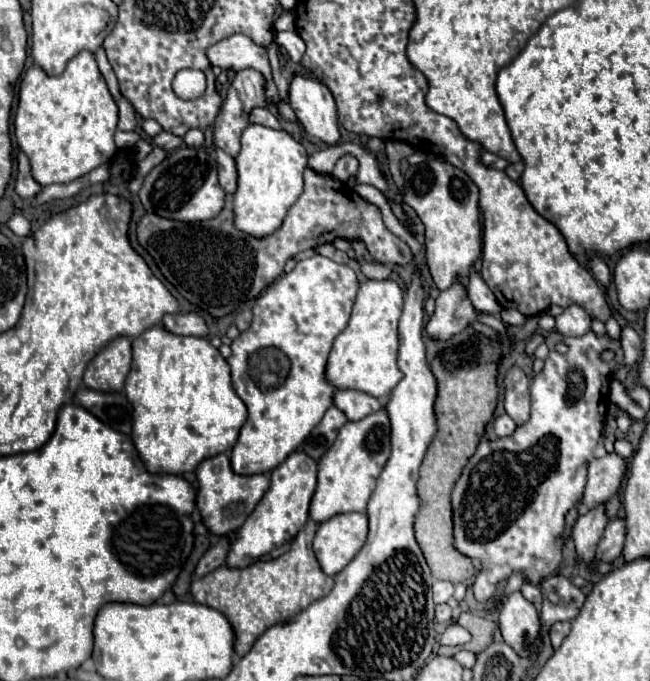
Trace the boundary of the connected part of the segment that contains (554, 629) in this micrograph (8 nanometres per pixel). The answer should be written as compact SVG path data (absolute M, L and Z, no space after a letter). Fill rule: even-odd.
M559 621L559 623L553 623L553 625L551 625L549 637L551 637L553 649L557 649L557 647L561 645L561 641L569 635L569 631L571 631L571 623L569 623L569 621Z

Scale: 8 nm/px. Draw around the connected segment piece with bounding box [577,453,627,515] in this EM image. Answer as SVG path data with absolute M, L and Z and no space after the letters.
M607 453L601 459L593 459L589 463L589 479L579 501L579 515L603 505L607 499L617 495L623 475L625 475L625 461L617 453Z

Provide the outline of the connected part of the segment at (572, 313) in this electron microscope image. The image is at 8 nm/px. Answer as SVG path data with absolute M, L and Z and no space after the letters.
M571 305L557 317L557 331L565 337L585 335L591 331L591 317L579 305Z

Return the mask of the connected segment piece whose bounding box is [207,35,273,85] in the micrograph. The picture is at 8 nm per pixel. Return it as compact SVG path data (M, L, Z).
M231 35L217 45L207 49L207 57L211 65L217 65L221 69L233 69L243 71L245 67L253 67L259 73L263 73L267 85L273 85L271 69L269 69L269 57L267 51L253 43L247 35Z

